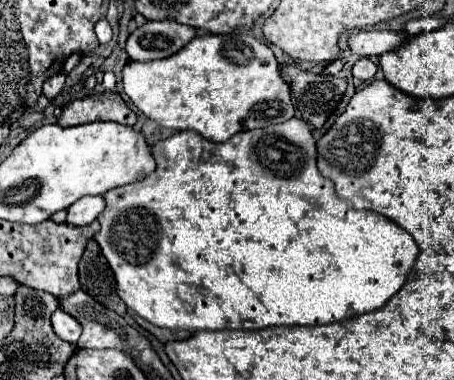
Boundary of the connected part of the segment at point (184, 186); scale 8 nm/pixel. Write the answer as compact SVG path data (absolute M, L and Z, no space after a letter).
M290 118L282 124L272 124L270 128L238 132L238 136L232 136L222 144L202 140L198 132L176 132L174 136L156 142L152 146L152 154L158 166L150 176L130 186L120 186L104 194L106 208L98 216L100 232L94 234L94 240L98 242L102 254L106 256L116 276L116 292L122 298L122 302L130 310L134 310L140 318L148 320L154 326L168 330L196 332L196 330L240 330L240 328L262 330L268 326L316 326L316 324L342 322L382 308L402 288L418 258L420 252L418 244L404 228L384 218L382 214L370 210L356 210L346 200L338 198L332 180L326 180L316 168L316 140L310 132L310 126L300 118Z

